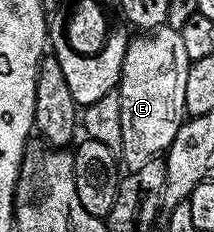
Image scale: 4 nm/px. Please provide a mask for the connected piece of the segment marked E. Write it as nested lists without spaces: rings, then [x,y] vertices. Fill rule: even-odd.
[[[155,28],[127,43],[116,89],[120,98],[120,160],[127,169],[139,168],[144,162],[161,157],[172,146],[180,126],[186,123],[184,90],[188,90],[191,63],[184,50],[184,38],[176,28]]]

